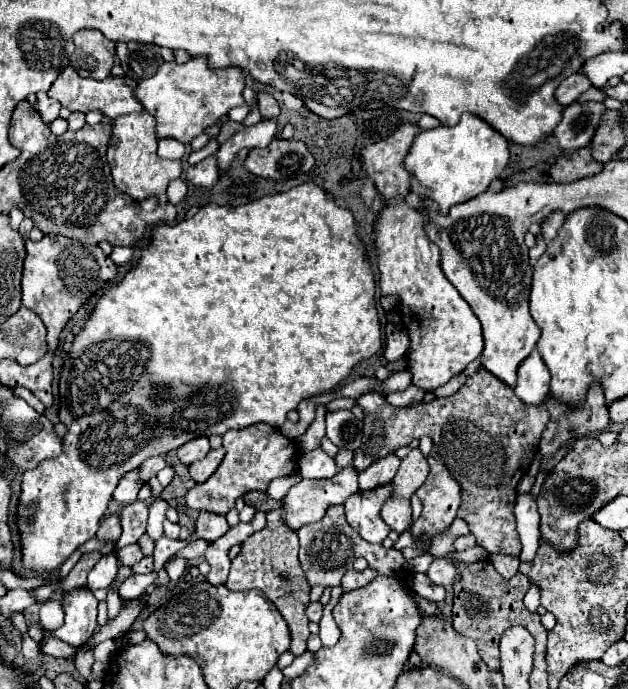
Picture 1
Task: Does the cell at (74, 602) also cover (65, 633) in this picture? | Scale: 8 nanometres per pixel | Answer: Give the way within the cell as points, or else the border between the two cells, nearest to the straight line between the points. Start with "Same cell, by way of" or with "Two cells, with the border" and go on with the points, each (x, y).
Same cell, by way of (78, 623)

